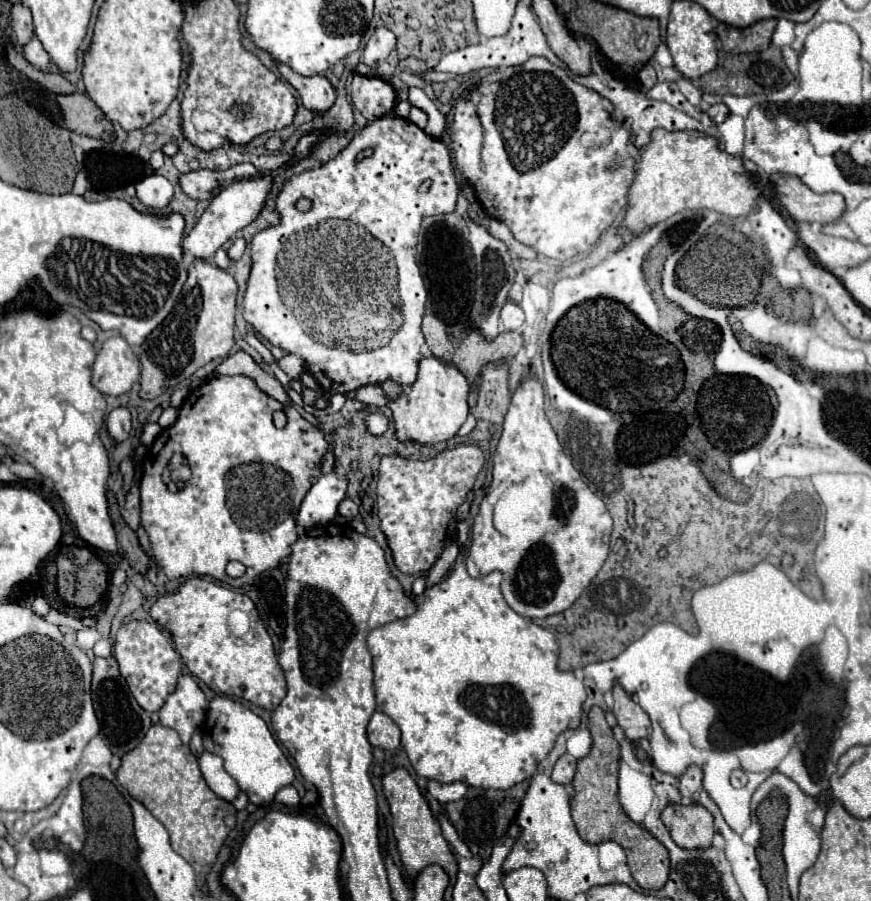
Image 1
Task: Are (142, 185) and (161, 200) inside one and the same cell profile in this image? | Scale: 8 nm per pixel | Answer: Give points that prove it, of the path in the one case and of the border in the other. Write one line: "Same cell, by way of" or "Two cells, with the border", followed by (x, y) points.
Same cell, by way of (156, 201)

